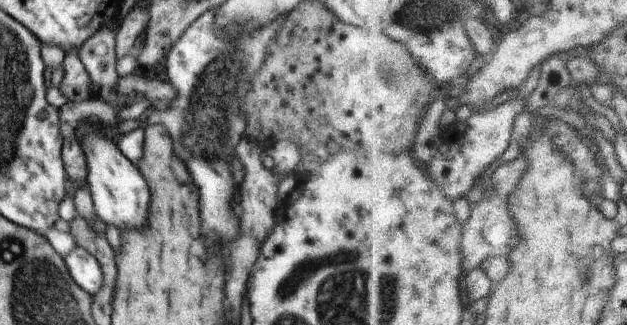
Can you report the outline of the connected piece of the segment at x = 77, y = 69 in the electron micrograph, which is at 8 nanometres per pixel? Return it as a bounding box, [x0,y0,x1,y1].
[59,50,94,103]

